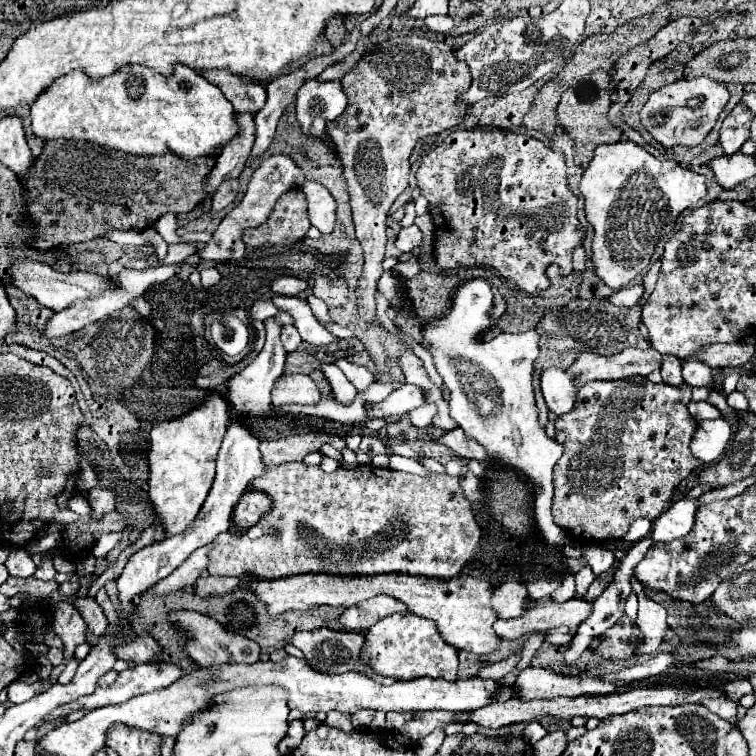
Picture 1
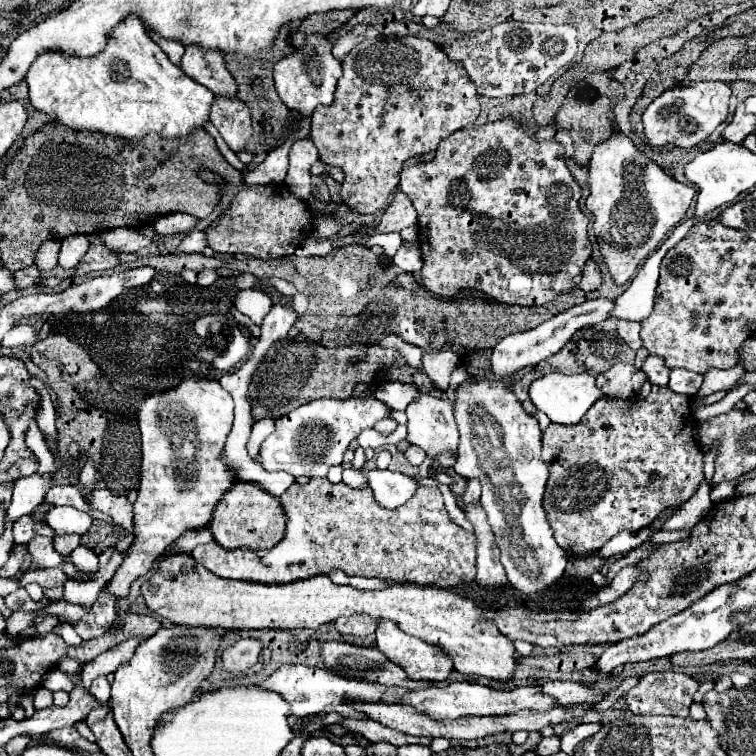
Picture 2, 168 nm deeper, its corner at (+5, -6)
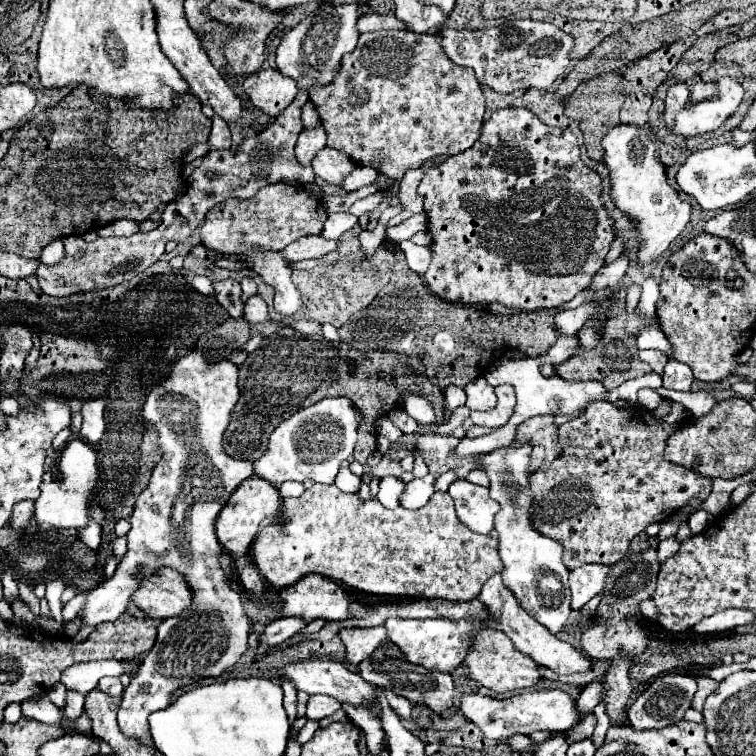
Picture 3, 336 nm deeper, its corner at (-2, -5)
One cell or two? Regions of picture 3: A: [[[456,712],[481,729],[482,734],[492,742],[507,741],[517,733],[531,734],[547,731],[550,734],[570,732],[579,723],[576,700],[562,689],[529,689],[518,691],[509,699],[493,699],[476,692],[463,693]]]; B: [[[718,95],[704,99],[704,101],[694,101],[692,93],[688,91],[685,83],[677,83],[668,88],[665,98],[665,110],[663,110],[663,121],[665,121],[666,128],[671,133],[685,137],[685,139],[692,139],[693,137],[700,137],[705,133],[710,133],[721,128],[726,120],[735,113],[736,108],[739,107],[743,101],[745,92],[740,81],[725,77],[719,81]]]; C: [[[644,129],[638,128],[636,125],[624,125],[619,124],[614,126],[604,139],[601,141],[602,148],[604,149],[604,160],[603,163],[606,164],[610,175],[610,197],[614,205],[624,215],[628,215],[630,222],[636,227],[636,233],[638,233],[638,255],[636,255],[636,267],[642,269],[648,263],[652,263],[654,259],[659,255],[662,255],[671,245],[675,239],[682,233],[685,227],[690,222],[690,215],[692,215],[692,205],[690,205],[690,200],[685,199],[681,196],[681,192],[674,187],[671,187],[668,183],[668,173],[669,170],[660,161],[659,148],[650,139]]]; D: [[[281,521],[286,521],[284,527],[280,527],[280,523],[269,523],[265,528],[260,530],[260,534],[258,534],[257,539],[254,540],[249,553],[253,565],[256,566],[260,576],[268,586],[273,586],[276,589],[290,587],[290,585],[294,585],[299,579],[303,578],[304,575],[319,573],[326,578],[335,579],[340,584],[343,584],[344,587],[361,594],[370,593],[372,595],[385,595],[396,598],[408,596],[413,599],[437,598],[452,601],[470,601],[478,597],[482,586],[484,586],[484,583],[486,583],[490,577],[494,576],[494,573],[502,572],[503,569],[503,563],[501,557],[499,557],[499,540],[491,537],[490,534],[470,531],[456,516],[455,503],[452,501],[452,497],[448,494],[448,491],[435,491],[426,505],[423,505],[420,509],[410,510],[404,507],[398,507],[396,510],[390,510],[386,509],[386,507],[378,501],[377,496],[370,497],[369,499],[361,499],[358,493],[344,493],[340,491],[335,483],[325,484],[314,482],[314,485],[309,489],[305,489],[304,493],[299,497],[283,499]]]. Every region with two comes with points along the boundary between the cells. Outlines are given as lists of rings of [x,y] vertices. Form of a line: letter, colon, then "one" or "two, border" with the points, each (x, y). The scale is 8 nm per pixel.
A: one
B: one
C: one
D: one

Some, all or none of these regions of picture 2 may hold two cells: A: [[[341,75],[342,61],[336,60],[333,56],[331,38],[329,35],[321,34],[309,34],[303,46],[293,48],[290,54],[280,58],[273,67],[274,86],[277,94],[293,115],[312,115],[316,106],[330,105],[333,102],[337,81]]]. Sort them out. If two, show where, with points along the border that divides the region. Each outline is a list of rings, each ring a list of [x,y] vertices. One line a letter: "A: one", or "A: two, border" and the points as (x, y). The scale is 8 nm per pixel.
A: one

